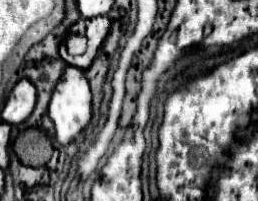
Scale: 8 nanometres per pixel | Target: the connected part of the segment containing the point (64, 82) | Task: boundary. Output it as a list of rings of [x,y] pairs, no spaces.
[[[67,67],[53,91],[49,117],[55,123],[57,141],[67,147],[83,133],[93,117],[93,95],[85,73],[77,67]]]

